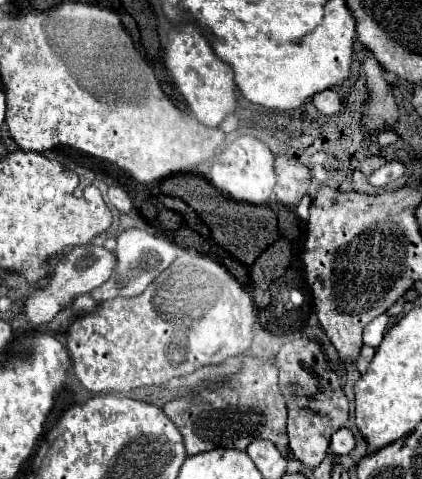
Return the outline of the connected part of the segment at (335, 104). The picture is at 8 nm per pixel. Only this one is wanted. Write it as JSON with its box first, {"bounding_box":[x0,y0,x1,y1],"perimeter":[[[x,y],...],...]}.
{"bounding_box":[313,89,341,115],"perimeter":[[[329,89],[323,93],[317,93],[313,97],[313,105],[317,107],[317,111],[321,111],[323,115],[335,115],[341,109],[341,97],[337,91]]]}

